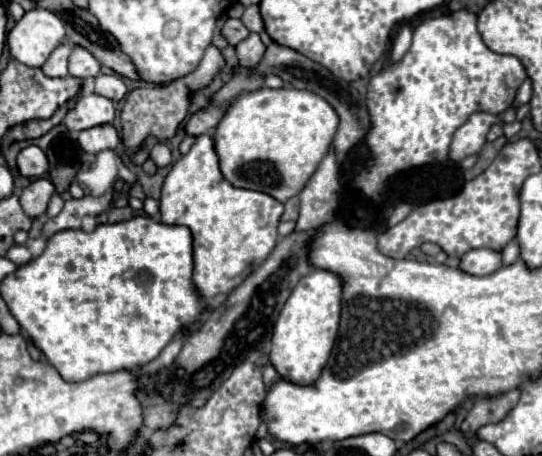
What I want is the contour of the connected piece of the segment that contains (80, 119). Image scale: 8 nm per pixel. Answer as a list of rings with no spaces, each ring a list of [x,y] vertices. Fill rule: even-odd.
[[[88,94],[76,100],[76,106],[68,110],[70,114],[64,116],[64,124],[70,130],[86,130],[100,124],[110,124],[114,120],[114,102],[98,96]]]

